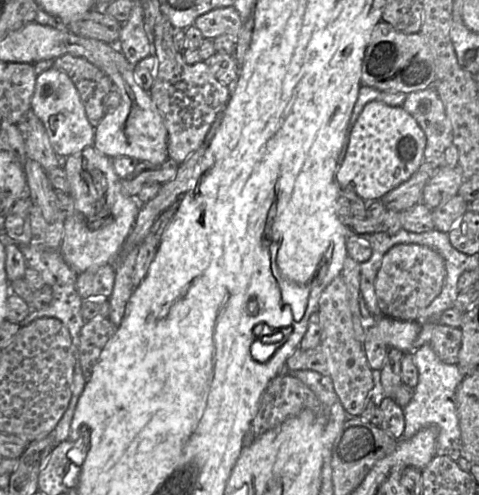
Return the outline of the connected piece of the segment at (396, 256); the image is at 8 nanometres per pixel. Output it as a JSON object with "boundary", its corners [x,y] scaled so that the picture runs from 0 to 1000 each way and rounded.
{"boundary":[[[839,491],[816,499],[802,515],[783,566],[783,590],[797,636],[833,646],[868,646],[879,626],[889,624],[923,586],[931,558],[923,517],[896,499]]]}

